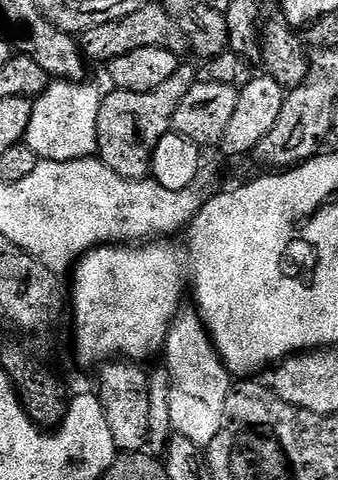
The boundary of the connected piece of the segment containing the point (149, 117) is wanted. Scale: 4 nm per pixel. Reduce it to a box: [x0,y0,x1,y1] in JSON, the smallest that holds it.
[96,65,198,178]

